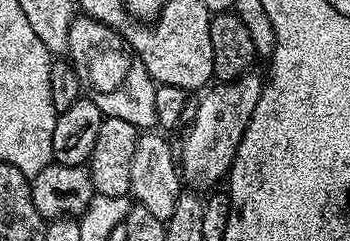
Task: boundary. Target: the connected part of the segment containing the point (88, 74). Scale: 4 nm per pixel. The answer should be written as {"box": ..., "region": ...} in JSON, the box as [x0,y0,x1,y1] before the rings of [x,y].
{"box":[67,16,156,130],"region":[[[79,16],[70,26],[67,54],[80,78],[84,95],[91,100],[104,117],[124,119],[140,130],[156,127],[156,83],[144,63],[115,28]]]}

